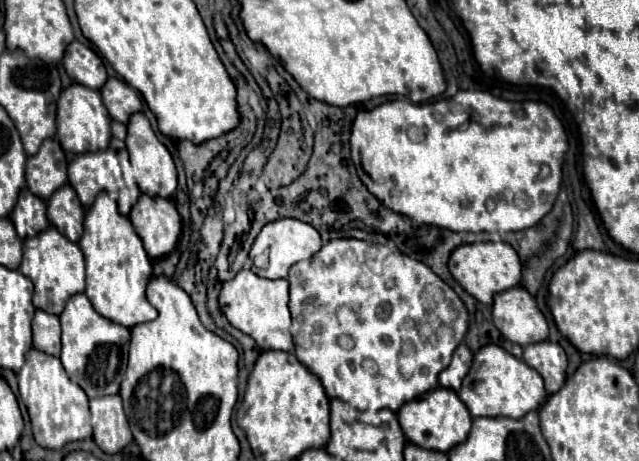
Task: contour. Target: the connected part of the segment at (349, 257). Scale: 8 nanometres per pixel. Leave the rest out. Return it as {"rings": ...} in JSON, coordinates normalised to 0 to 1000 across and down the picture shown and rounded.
{"rings":[[[556,516],[515,521],[493,555],[487,555],[487,564],[474,564],[474,568],[462,573],[455,581],[449,607],[452,607],[452,629],[455,629],[452,668],[455,668],[455,685],[459,685],[455,729],[459,729],[462,751],[465,751],[465,759],[462,759],[465,777],[490,811],[496,811],[502,820],[505,842],[509,842],[515,863],[531,863],[543,876],[559,881],[559,885],[581,885],[581,889],[609,885],[609,889],[621,894],[621,885],[628,885],[628,876],[634,876],[637,868],[681,842],[687,807],[703,794],[709,759],[725,742],[725,729],[731,720],[731,668],[725,664],[721,646],[681,590],[674,590],[674,581],[668,581],[662,568],[640,560],[640,555],[628,551],[624,542],[606,534],[606,529],[587,529],[587,525],[556,521]]]}

